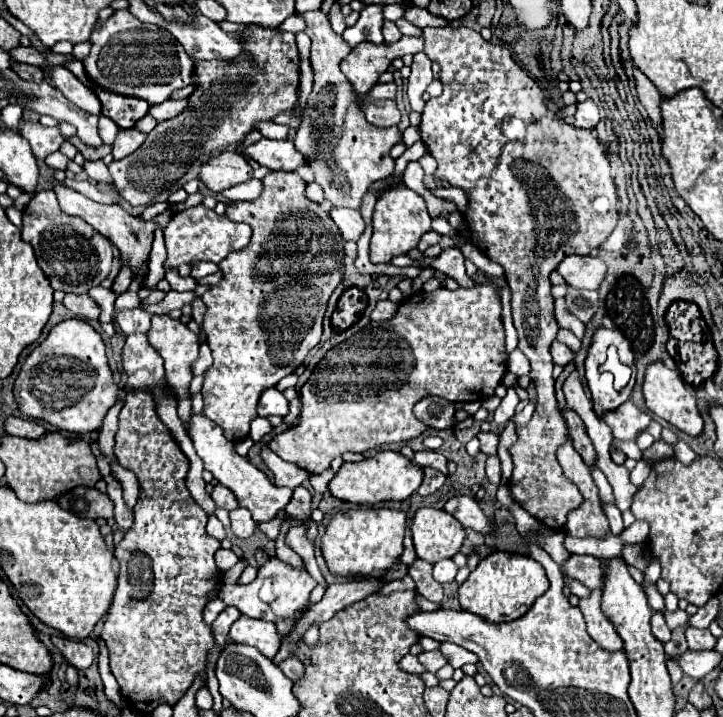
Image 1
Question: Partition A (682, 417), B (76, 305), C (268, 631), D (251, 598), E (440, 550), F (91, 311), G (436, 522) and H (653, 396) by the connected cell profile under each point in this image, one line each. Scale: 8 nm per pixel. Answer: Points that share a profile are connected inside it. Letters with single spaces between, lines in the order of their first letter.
A H
B F
C
D
E G

